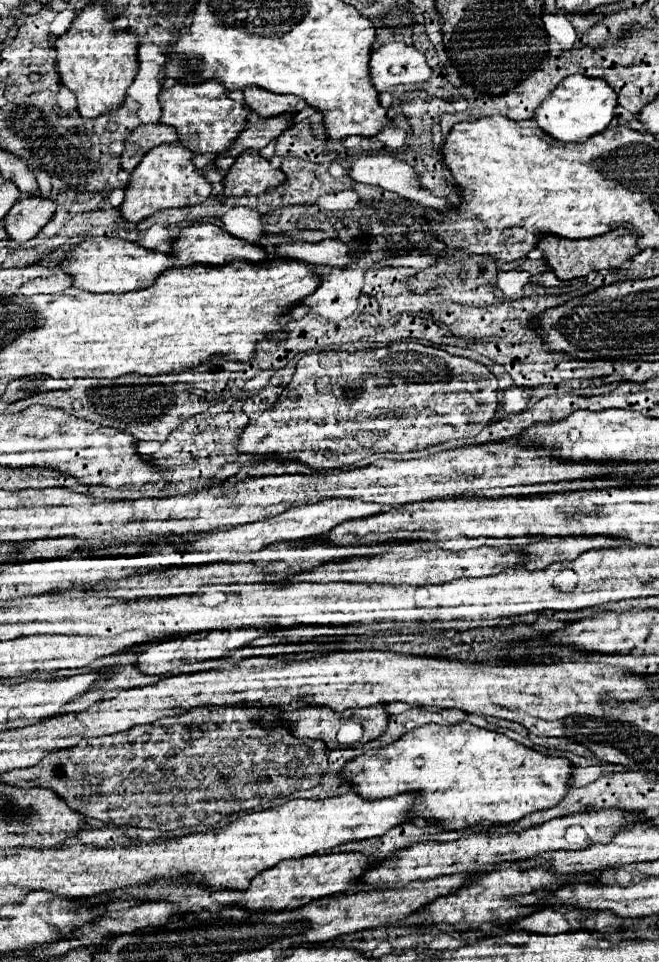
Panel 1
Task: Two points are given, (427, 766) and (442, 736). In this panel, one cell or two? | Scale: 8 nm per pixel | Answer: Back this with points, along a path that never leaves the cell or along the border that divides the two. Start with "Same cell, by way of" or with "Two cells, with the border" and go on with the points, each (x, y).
Same cell, by way of (435, 752)

